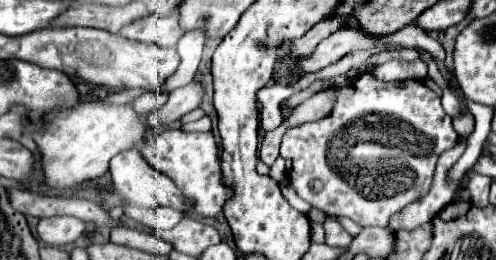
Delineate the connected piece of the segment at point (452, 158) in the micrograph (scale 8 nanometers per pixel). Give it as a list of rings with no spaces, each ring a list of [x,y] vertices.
[[[467,137],[458,138],[455,147],[451,151],[445,151],[437,163],[437,171],[435,171],[435,181],[433,187],[419,197],[415,203],[409,203],[407,207],[403,207],[403,211],[399,211],[391,221],[389,221],[389,229],[391,231],[413,231],[419,225],[431,221],[447,203],[453,201],[455,191],[459,189],[459,181],[449,179],[449,169],[457,163],[457,159],[463,155],[467,145]]]

